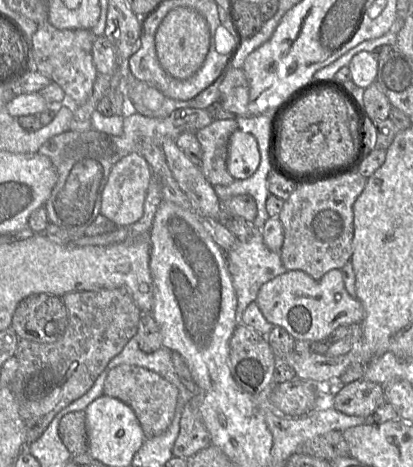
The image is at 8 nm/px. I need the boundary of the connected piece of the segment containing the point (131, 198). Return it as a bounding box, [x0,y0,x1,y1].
[100,152,152,227]

